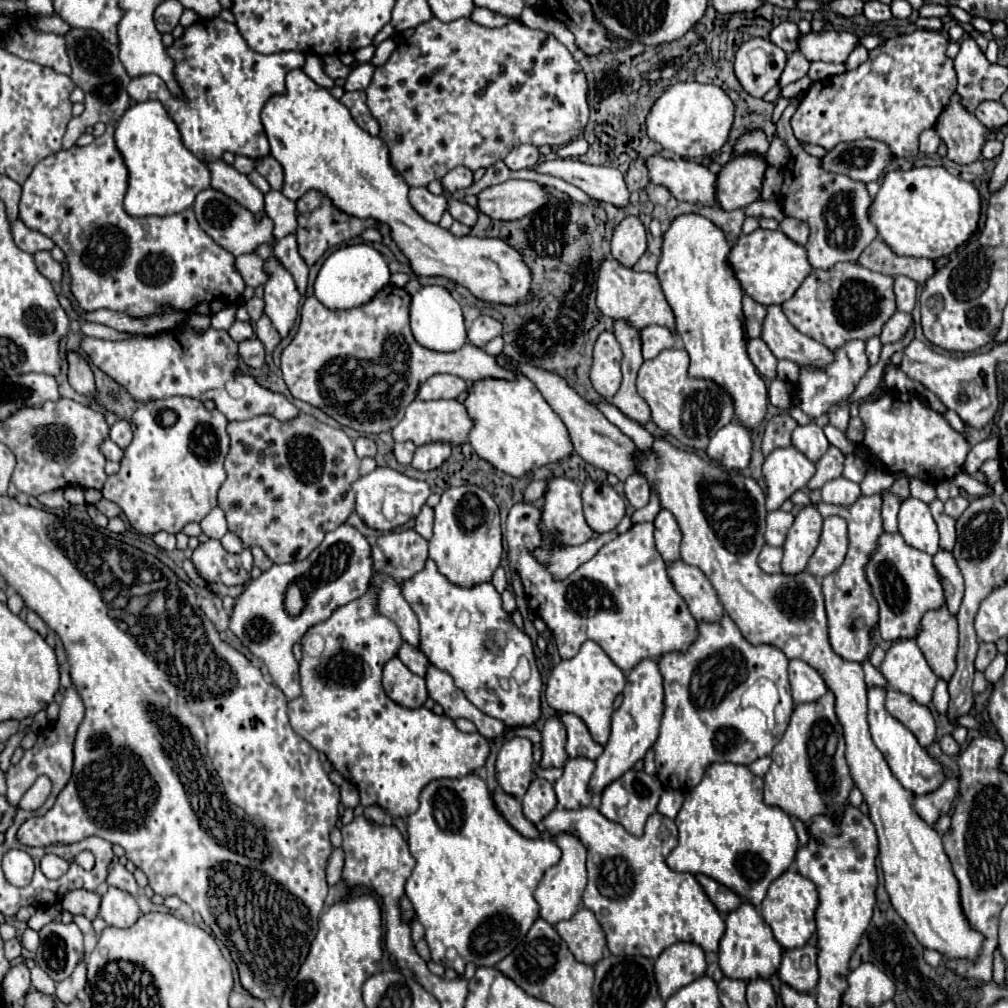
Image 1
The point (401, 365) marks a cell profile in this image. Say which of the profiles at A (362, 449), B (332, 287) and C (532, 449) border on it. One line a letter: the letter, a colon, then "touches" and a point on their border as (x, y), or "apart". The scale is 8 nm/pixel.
A: touches (365, 434)
B: touches (349, 307)
C: touches (497, 377)

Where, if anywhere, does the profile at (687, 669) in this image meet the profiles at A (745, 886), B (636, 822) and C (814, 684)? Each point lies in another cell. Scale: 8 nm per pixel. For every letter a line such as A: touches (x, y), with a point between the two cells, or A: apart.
A: touches (714, 763)
B: touches (660, 781)
C: touches (788, 683)

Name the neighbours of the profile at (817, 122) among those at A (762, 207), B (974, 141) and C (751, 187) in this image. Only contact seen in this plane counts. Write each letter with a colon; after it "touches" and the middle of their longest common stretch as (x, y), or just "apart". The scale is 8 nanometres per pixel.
A: apart
B: touches (943, 110)
C: apart

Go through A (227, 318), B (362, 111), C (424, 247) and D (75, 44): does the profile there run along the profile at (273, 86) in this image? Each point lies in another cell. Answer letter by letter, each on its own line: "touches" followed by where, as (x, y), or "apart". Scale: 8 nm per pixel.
A: apart
B: apart
C: touches (265, 103)
D: touches (127, 90)

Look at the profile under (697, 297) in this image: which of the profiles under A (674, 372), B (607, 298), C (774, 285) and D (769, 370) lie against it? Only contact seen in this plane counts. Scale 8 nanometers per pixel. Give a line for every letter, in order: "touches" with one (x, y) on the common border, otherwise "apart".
A: touches (708, 379)
B: touches (666, 300)
C: touches (733, 271)
D: touches (753, 363)

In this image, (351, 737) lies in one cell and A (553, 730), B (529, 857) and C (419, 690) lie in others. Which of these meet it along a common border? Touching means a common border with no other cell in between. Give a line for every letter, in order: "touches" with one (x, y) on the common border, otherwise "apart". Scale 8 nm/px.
A: apart
B: touches (436, 779)
C: touches (385, 690)

